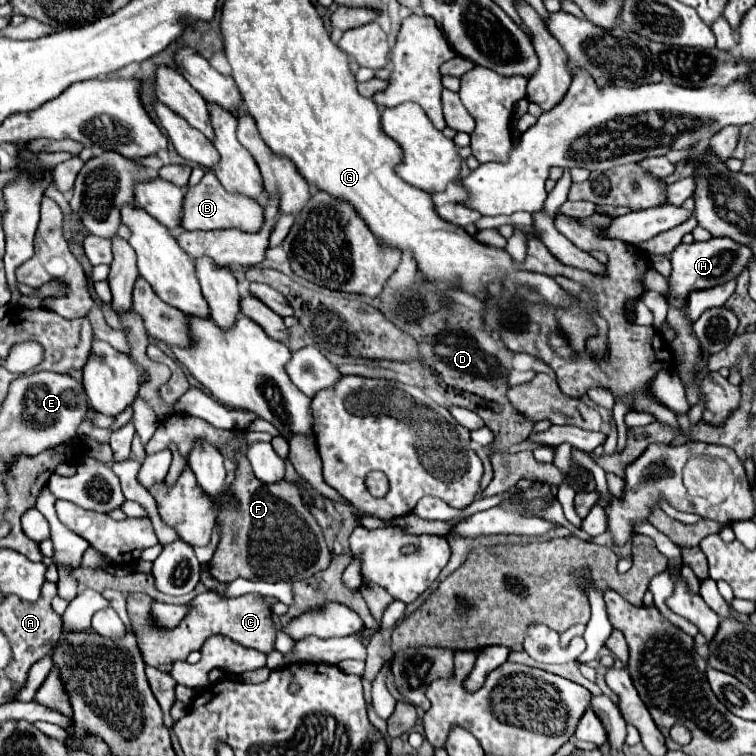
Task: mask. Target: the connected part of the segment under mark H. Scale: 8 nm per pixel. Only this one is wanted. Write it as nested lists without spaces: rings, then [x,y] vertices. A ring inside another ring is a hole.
[[[713,237],[705,243],[695,241],[691,245],[681,243],[671,253],[671,275],[667,277],[669,295],[665,295],[667,303],[673,307],[683,307],[689,301],[689,295],[693,291],[711,289],[711,287],[727,283],[729,279],[735,279],[745,269],[749,257],[751,257],[749,247],[743,247],[743,245],[739,245],[727,237]]]

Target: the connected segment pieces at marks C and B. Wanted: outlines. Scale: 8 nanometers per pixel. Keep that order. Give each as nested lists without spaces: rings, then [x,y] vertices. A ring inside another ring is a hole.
[[[205,591],[191,601],[189,615],[173,631],[153,627],[153,623],[149,619],[151,603],[153,603],[153,599],[145,593],[129,593],[128,595],[129,617],[131,617],[131,621],[137,621],[138,644],[143,659],[147,665],[155,667],[163,673],[169,673],[169,667],[175,661],[185,661],[191,651],[199,651],[211,635],[225,635],[225,637],[233,639],[235,643],[241,643],[243,647],[253,647],[263,653],[273,649],[273,639],[275,639],[277,627],[271,621],[271,607],[277,603],[275,597],[245,595],[245,597],[235,597],[235,599],[225,601],[215,591]]]
[[[207,171],[197,185],[187,187],[185,203],[183,203],[183,217],[181,217],[183,229],[187,229],[187,231],[193,231],[193,229],[209,231],[209,229],[237,227],[243,231],[259,231],[261,225],[263,225],[261,205],[255,199],[247,199],[245,195],[225,191],[225,187],[221,187],[221,183],[213,171]]]

